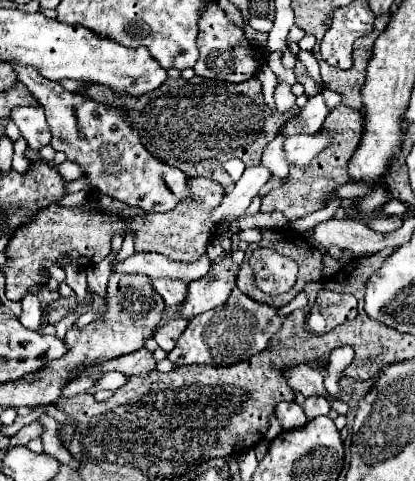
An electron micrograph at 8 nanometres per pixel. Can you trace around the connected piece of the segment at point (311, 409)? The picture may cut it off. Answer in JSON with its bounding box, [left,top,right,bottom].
[304,397,330,419]

